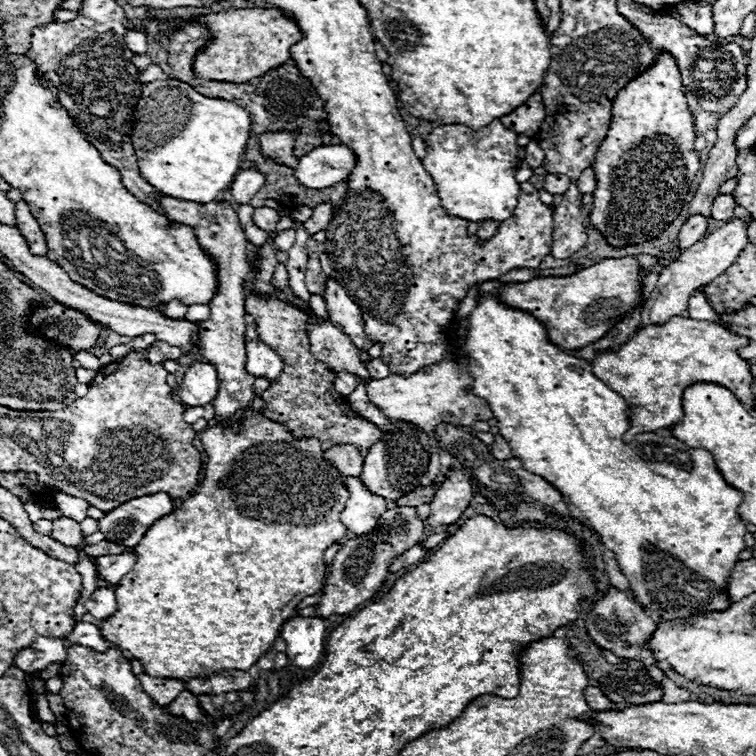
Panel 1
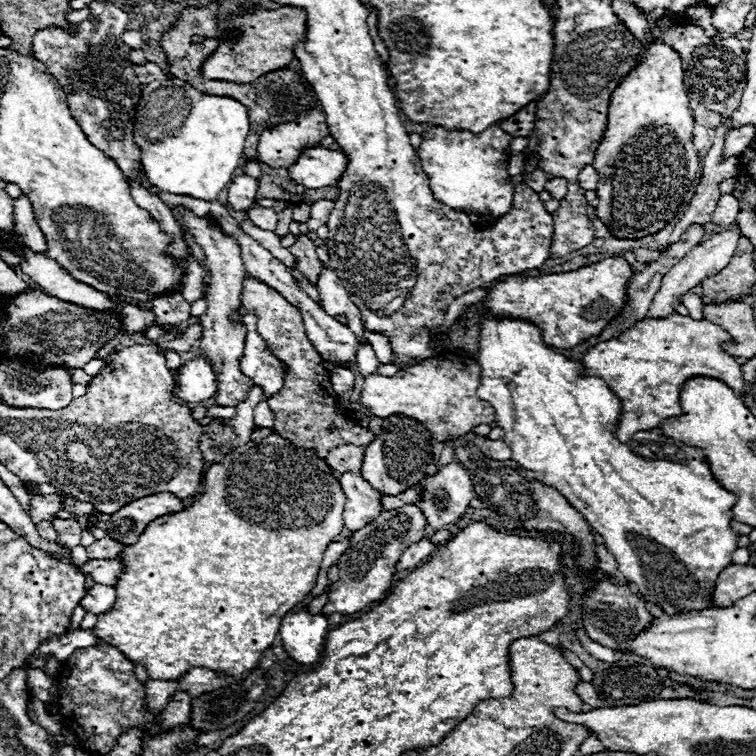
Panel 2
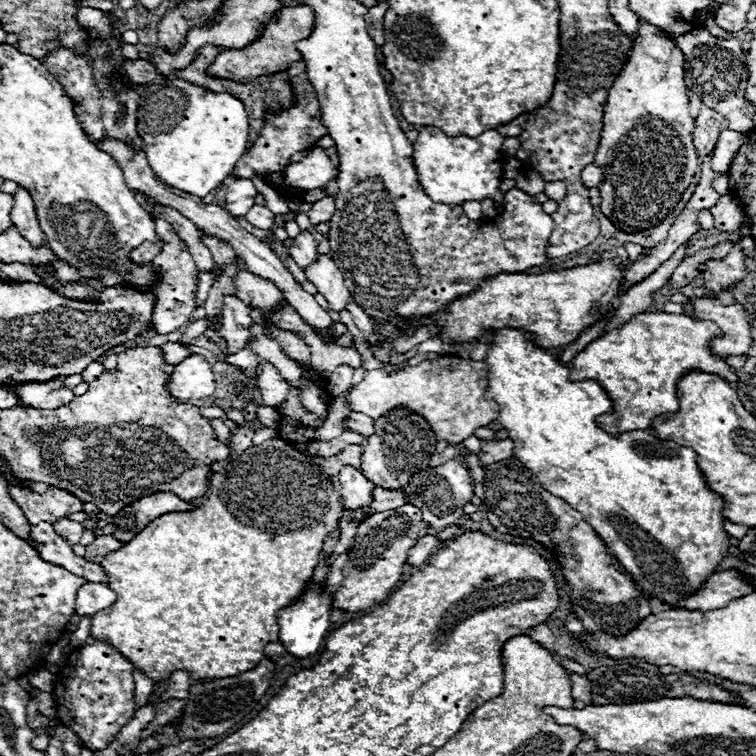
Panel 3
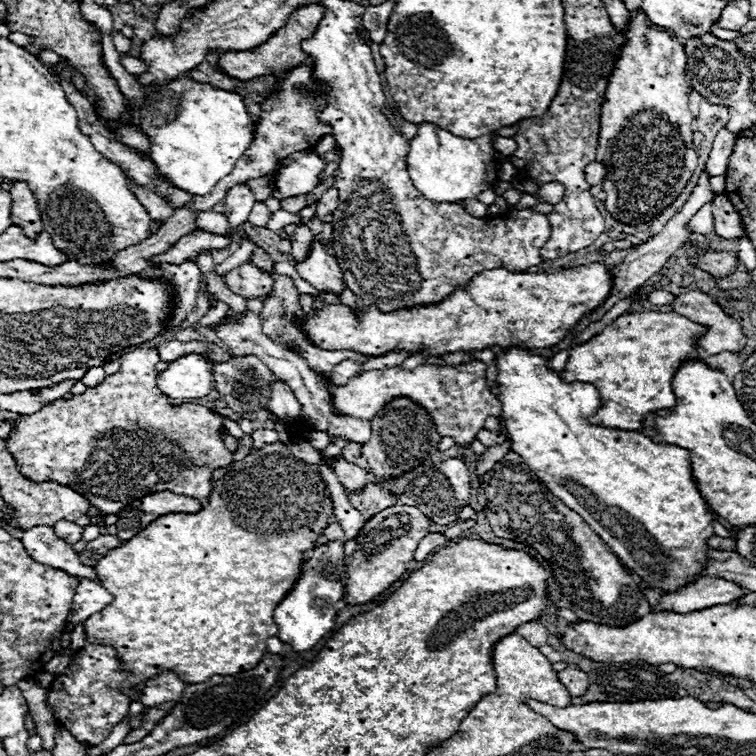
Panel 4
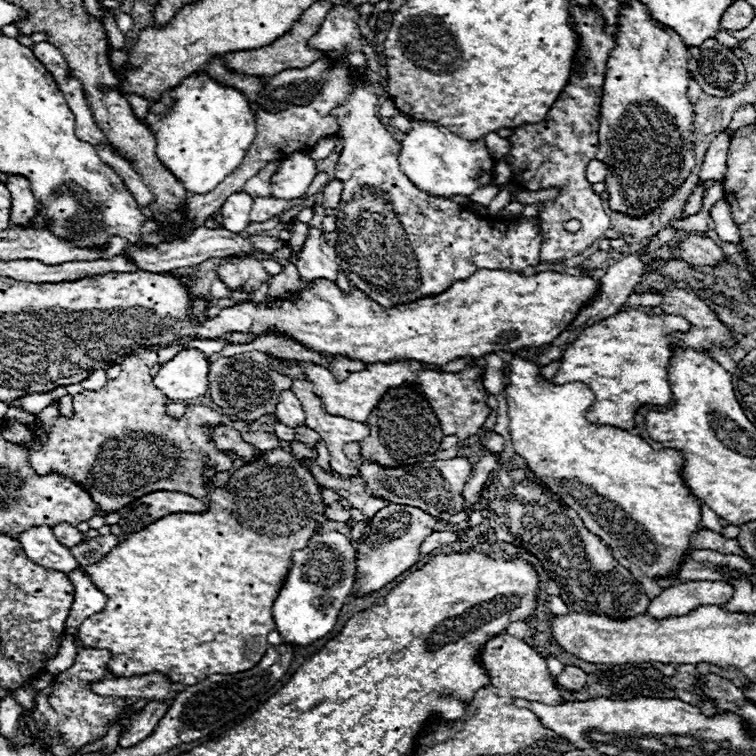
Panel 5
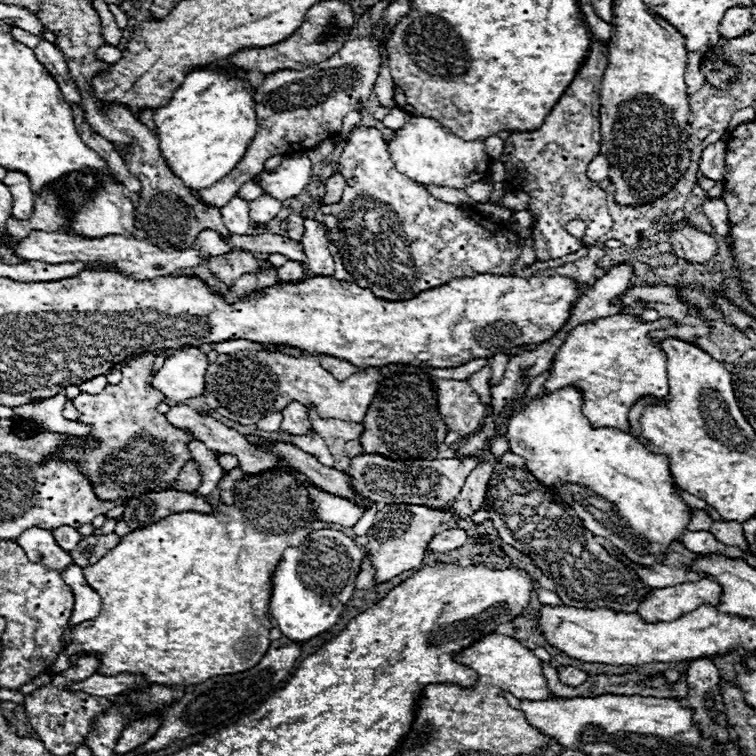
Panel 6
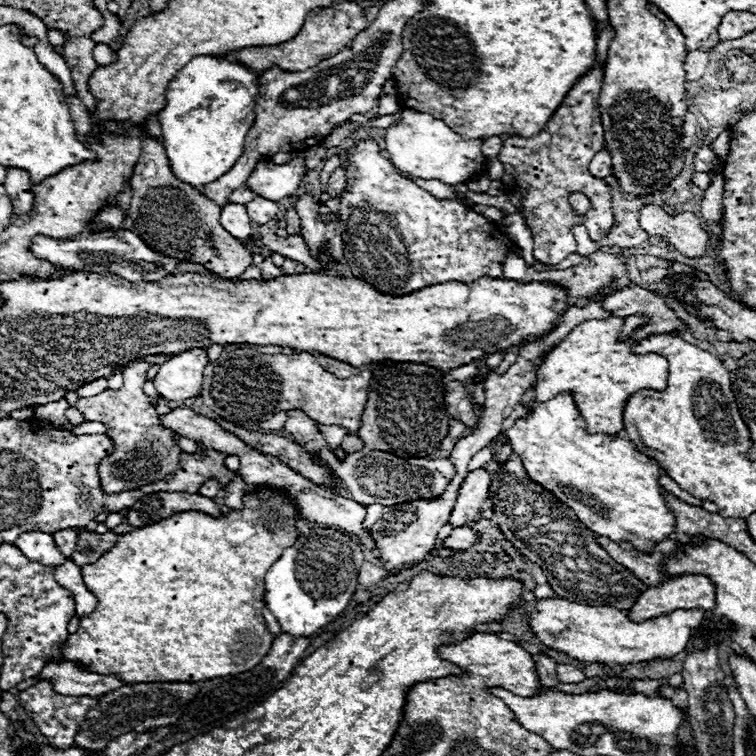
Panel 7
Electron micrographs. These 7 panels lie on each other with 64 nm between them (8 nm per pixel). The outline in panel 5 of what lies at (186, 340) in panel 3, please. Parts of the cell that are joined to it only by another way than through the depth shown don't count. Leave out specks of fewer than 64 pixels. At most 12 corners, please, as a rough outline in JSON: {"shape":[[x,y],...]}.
{"shape":[[242,290],[231,291],[231,298],[212,300],[210,316],[222,306],[234,306],[238,301],[246,301],[251,296]]}

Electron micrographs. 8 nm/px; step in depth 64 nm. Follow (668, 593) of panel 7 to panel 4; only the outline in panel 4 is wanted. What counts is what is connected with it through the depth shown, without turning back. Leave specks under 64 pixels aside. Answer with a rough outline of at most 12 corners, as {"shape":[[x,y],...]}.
{"shape":[[696,578],[662,594],[658,612],[686,614],[730,604],[744,590],[724,578]]}

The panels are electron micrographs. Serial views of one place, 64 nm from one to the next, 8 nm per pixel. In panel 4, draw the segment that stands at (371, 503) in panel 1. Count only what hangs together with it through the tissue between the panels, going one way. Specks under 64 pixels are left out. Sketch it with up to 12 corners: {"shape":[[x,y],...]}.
{"shape":[[340,454],[334,472],[348,490],[360,490],[368,482],[366,470],[348,464]]}

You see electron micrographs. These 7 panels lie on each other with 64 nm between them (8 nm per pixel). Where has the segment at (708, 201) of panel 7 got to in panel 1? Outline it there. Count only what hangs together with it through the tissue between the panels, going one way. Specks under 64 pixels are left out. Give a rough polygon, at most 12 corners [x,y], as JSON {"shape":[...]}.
{"shape":[[720,194],[712,218],[726,222],[734,218],[734,198]]}

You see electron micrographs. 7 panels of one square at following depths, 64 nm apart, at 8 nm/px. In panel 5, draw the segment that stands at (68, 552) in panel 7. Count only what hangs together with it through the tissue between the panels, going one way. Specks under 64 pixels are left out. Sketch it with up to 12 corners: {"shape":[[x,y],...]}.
{"shape":[[58,524],[54,536],[66,548],[82,540],[82,532],[72,524]]}

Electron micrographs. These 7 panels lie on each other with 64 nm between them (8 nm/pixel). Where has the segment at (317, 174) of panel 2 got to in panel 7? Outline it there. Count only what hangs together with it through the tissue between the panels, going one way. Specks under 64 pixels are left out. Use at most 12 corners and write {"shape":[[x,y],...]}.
{"shape":[[304,158],[256,164],[246,180],[254,194],[280,200],[304,178]]}

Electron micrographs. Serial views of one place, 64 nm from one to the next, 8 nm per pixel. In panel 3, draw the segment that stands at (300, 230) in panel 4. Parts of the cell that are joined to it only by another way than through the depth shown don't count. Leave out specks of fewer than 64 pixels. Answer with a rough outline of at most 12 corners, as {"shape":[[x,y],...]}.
{"shape":[[302,230],[290,246],[300,268],[316,260],[316,236]]}

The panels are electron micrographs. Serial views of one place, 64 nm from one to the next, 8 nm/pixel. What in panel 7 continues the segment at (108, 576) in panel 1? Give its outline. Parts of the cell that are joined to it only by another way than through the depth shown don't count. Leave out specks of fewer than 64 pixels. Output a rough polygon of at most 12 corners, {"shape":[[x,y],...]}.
{"shape":[[24,532],[14,544],[40,564],[66,560],[52,536]]}

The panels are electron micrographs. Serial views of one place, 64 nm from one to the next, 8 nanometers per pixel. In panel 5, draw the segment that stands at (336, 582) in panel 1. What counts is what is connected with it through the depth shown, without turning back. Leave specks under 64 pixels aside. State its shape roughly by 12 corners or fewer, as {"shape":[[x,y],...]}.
{"shape":[[388,504],[358,546],[358,596],[420,560],[438,518]]}

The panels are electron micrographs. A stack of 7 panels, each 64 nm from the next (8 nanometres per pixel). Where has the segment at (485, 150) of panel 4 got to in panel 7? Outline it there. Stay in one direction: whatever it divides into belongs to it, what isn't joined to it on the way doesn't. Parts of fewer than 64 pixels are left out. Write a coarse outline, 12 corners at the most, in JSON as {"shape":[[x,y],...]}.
{"shape":[[412,108],[386,128],[390,162],[444,184],[484,170],[482,140],[462,140]]}

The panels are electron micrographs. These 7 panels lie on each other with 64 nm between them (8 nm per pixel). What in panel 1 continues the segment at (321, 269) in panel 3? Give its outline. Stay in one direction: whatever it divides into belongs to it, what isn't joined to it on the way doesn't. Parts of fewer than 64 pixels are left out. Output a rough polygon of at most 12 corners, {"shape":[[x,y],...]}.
{"shape":[[332,276],[324,302],[340,324],[360,350],[374,344],[364,332],[360,308]]}

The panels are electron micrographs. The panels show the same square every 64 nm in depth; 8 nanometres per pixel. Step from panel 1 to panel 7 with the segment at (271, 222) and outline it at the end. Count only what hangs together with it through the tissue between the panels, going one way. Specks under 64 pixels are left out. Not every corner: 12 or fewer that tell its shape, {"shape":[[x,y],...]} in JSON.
{"shape":[[262,196],[246,202],[248,216],[256,224],[276,218],[278,204]]}

